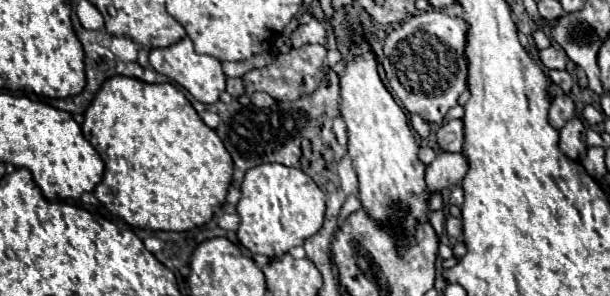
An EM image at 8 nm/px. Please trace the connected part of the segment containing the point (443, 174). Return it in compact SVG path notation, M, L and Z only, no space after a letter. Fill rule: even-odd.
M439 153L425 171L427 191L443 191L461 183L467 173L467 159L461 153Z

